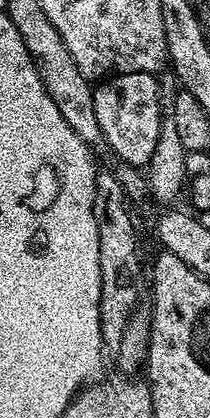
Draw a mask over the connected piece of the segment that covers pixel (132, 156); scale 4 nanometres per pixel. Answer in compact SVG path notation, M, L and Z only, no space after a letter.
M129 72L116 74L100 81L94 87L93 108L97 111L97 124L101 124L101 132L105 132L105 140L111 145L110 153L120 162L146 167L153 156L153 148L157 146L157 136L163 119L159 105L159 78L145 72Z

